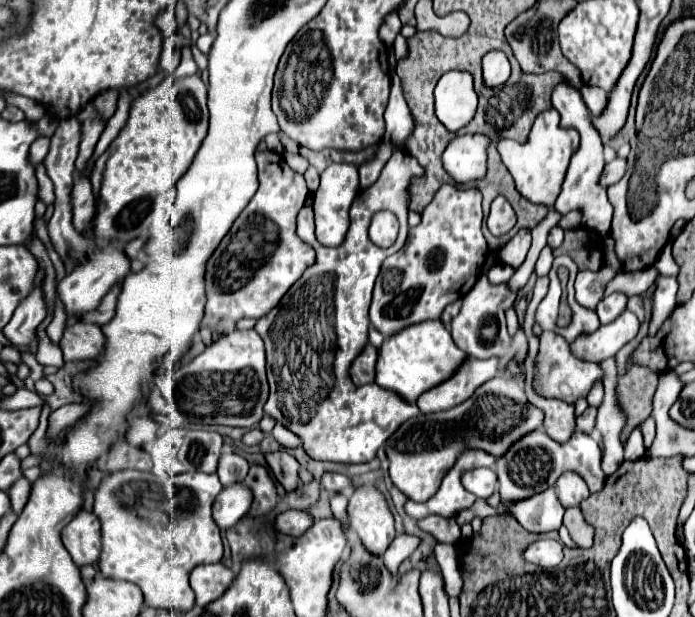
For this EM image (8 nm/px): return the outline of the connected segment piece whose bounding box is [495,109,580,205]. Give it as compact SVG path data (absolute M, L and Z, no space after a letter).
M555 109L539 113L527 143L521 145L521 143L505 139L505 137L499 137L495 141L505 167L509 169L509 173L515 179L517 191L523 197L527 197L529 201L541 203L541 205L553 205L555 203L559 189L561 189L561 183L565 179L565 171L569 167L569 159L577 151L579 143L578 131L573 128L559 127L559 113Z

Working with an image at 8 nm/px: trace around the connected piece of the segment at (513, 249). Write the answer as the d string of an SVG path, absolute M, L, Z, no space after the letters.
M519 231L507 245L499 249L499 261L519 267L525 261L525 255L531 245L531 233L529 231Z

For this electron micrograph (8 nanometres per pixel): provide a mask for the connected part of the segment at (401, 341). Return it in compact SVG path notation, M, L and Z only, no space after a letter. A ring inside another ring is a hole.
M437 319L437 321L415 323L409 325L403 333L397 333L395 337L383 341L383 347L379 351L379 369L375 375L375 383L381 385L383 389L395 391L407 403L415 403L421 393L453 377L465 359L467 353L457 349L443 321Z

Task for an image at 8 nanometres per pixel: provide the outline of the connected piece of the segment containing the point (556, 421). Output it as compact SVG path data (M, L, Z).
M527 389L527 397L531 401L535 401L535 405L539 405L539 409L545 411L545 433L555 439L557 443L565 443L569 441L569 437L575 433L575 405L569 405L565 401L559 399L543 399L539 395L535 395L531 389Z

